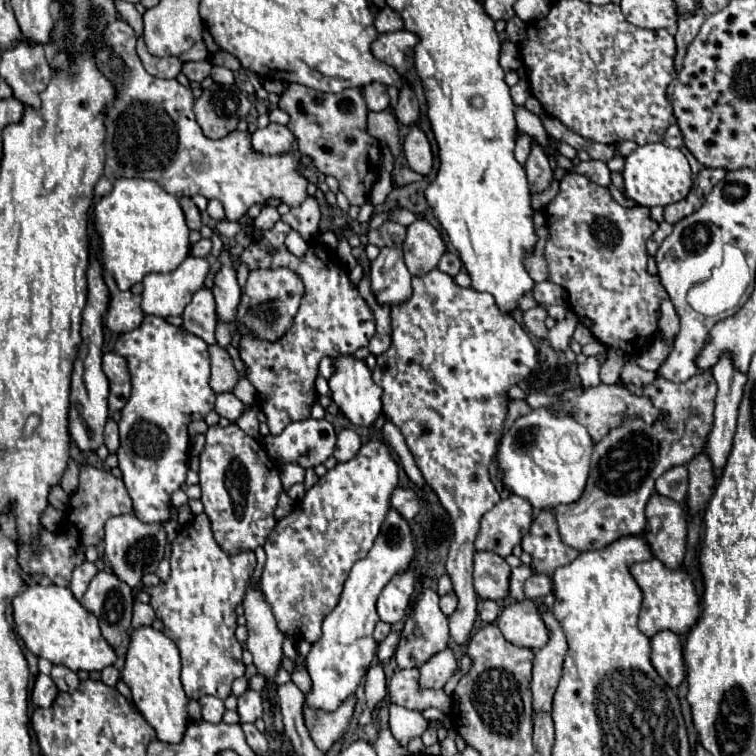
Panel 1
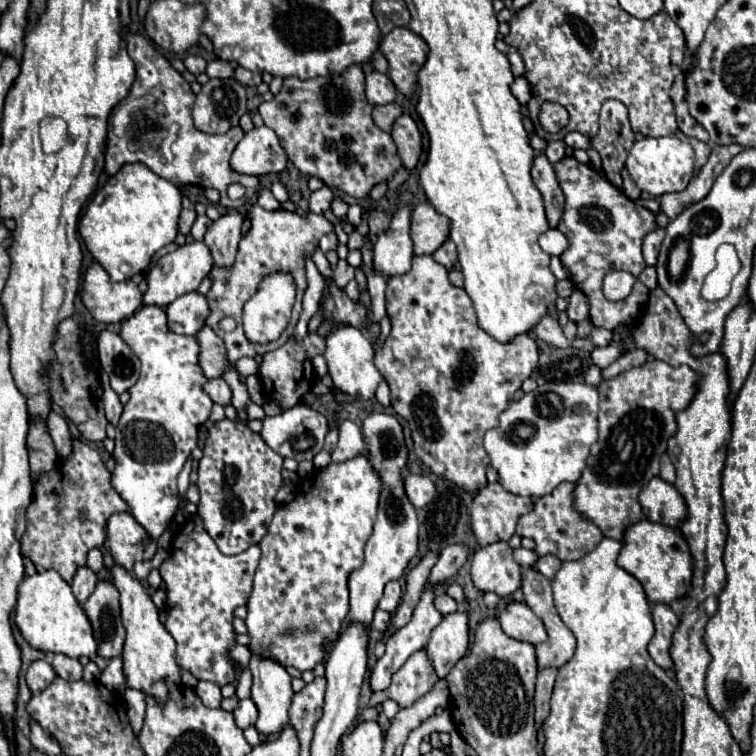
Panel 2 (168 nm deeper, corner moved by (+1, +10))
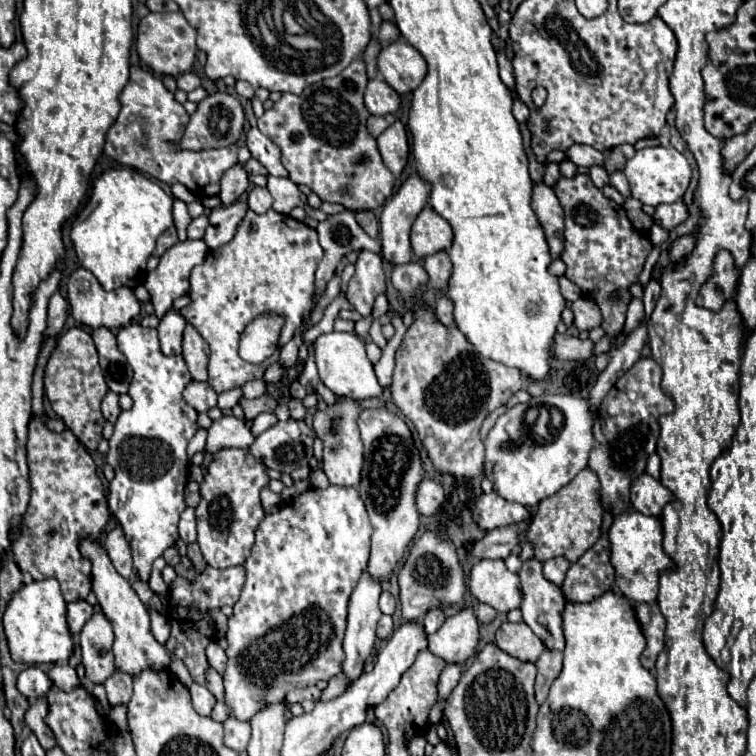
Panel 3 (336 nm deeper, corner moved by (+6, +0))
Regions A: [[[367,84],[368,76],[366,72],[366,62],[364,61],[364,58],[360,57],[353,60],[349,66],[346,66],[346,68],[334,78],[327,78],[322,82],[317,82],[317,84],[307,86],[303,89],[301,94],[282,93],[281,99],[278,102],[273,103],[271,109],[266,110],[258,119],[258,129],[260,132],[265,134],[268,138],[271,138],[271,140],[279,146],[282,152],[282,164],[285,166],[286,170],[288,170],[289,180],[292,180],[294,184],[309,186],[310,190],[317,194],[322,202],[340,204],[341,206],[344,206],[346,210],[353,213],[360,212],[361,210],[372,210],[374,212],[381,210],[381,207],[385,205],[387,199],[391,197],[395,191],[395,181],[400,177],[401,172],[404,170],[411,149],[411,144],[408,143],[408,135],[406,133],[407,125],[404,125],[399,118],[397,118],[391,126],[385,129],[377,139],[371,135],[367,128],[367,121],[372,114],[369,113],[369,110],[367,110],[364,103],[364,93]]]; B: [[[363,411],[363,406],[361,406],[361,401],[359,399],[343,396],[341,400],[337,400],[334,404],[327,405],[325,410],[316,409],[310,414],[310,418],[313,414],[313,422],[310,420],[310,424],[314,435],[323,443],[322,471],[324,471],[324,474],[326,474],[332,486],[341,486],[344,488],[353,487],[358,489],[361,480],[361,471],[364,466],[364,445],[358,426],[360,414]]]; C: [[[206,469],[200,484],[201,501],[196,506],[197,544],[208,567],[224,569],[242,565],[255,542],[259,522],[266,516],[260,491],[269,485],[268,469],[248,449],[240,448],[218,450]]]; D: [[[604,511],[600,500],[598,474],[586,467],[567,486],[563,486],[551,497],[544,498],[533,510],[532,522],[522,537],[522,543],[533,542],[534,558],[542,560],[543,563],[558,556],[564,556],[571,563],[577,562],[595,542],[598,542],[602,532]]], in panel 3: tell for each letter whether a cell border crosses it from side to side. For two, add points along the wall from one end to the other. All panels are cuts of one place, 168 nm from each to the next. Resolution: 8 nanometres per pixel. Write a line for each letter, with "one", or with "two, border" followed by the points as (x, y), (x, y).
A: two, border (376, 139), (377, 149), (384, 165), (396, 178)
B: one
C: one
D: one

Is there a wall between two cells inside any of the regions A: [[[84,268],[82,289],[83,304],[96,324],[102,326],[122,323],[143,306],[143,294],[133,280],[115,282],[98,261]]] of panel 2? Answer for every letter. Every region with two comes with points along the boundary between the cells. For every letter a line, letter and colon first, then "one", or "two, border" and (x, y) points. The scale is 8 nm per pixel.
A: one

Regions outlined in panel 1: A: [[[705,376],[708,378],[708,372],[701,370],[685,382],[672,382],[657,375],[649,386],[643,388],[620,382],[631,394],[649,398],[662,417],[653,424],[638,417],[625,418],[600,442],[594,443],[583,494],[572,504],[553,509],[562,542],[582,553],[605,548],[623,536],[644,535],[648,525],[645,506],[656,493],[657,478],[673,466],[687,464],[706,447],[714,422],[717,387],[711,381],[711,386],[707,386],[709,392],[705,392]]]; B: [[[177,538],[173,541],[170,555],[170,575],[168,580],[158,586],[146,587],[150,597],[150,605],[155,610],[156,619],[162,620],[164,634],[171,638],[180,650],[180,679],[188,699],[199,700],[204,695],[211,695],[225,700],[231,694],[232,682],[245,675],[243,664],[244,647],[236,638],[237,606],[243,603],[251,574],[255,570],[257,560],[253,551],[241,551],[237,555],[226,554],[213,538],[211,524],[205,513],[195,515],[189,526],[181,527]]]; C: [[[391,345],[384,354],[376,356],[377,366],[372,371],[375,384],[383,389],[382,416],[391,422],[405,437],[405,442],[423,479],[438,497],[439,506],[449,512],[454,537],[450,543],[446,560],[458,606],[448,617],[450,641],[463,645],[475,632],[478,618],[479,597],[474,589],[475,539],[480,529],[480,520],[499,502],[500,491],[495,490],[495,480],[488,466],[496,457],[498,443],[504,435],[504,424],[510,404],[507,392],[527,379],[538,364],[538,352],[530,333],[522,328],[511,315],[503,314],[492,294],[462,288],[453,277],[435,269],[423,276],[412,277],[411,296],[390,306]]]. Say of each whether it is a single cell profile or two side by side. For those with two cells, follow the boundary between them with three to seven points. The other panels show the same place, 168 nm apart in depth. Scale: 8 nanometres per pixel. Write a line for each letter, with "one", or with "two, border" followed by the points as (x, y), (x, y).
A: one
B: one
C: one

